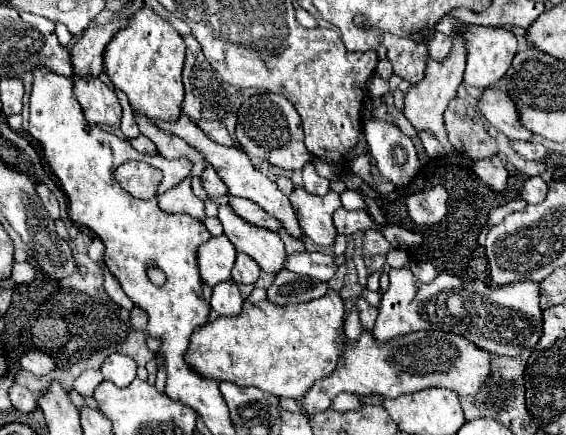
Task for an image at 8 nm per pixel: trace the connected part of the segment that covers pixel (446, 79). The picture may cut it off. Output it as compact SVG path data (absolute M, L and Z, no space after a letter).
M453 38L453 50L449 52L449 56L441 62L429 60L427 64L427 74L425 74L425 82L411 86L409 92L405 94L405 116L407 120L415 126L417 132L421 130L429 130L437 136L437 140L443 144L445 152L455 152L455 148L451 146L451 142L447 140L447 132L443 126L443 112L449 104L451 98L457 96L457 86L463 80L463 70L465 70L465 58L467 58L467 50L465 50L465 42L463 38Z

